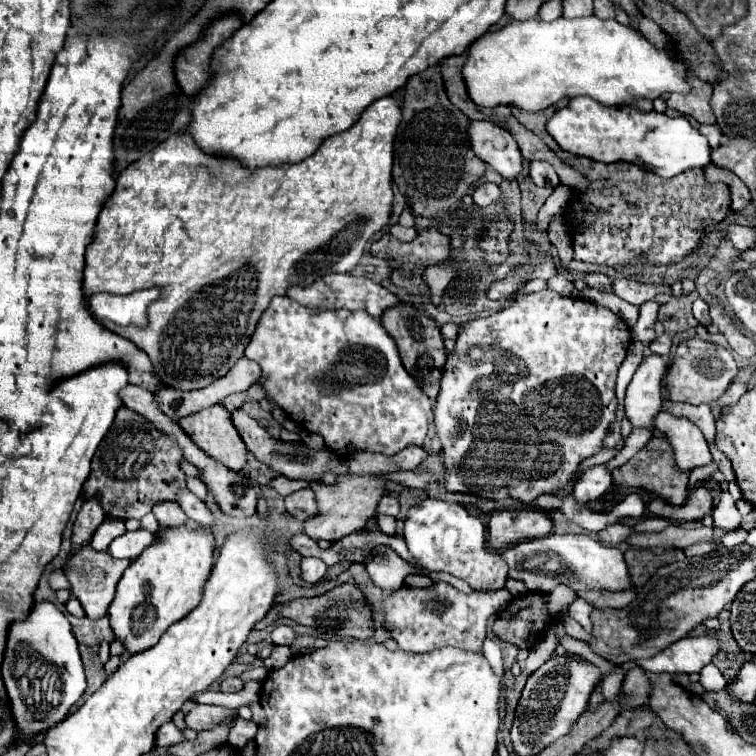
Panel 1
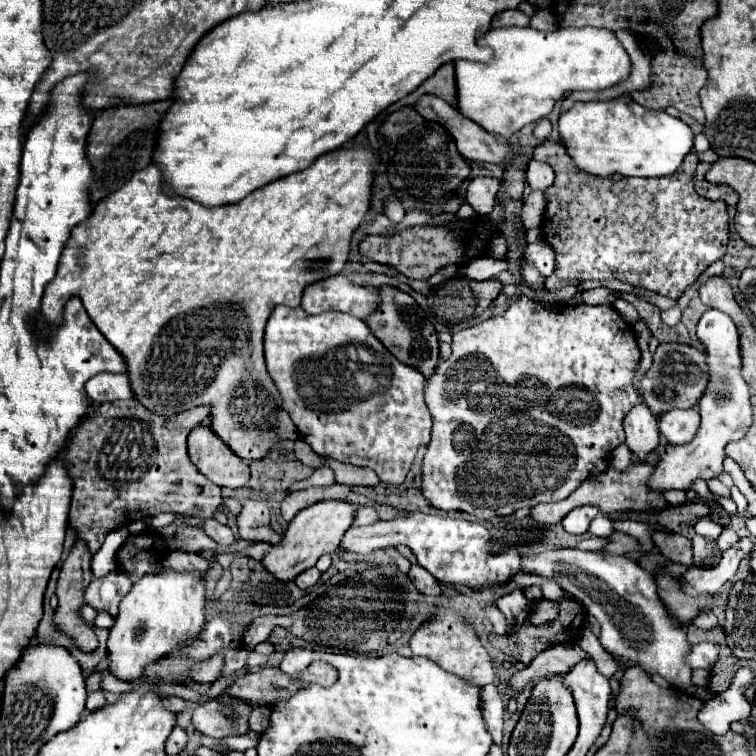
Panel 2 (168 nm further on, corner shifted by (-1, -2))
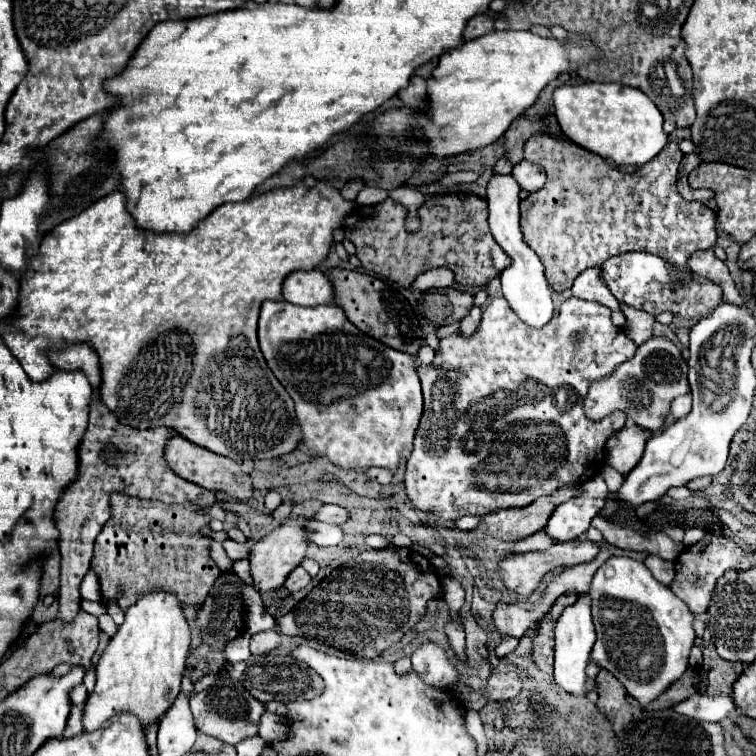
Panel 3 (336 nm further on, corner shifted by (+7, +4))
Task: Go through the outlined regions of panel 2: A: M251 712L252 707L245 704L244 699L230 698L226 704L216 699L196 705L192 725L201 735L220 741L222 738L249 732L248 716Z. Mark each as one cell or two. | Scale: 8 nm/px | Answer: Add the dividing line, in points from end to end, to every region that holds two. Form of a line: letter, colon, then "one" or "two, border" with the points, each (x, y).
A: one

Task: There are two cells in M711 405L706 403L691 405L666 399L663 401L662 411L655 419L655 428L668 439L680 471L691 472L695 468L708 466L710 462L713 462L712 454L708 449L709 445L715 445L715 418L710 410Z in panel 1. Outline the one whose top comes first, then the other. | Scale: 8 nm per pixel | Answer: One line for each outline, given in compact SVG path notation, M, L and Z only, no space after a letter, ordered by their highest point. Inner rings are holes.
M663 401L662 411L667 411L677 415L691 419L694 425L700 428L700 431L704 434L705 440L710 446L715 445L715 418L712 415L712 404L697 404L691 405L688 403L676 403L672 401Z
M661 411L655 419L655 428L668 439L680 471L691 472L713 462L704 434L691 419Z

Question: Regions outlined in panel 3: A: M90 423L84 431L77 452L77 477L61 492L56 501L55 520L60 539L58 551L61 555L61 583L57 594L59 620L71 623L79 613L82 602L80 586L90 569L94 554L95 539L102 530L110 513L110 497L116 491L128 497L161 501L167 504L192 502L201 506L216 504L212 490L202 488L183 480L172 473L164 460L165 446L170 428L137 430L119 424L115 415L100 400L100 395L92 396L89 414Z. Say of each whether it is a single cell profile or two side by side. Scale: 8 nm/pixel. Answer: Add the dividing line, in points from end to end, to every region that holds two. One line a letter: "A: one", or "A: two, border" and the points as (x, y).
A: one

